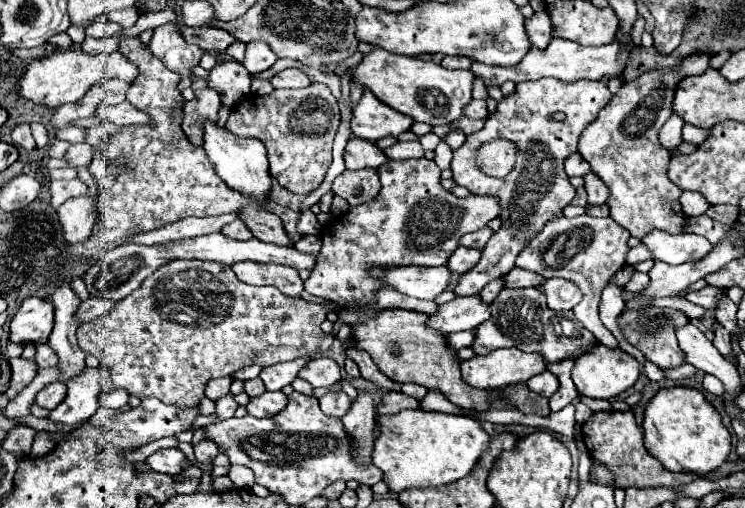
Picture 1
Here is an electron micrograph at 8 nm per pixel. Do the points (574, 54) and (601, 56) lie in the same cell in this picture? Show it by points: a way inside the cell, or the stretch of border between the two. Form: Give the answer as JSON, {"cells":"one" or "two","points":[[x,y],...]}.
{"cells":"one","points":[[588,52]]}

